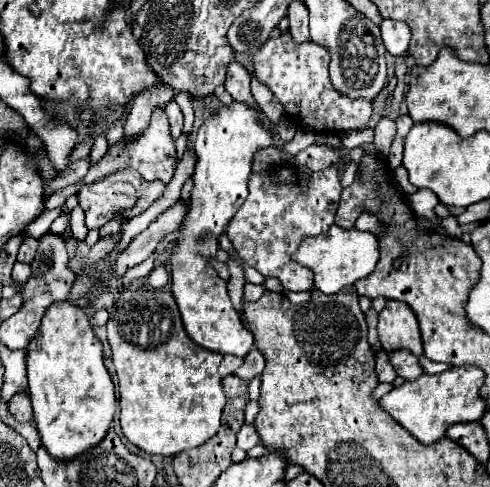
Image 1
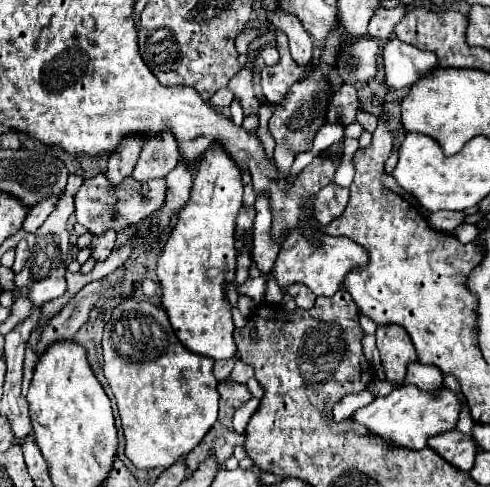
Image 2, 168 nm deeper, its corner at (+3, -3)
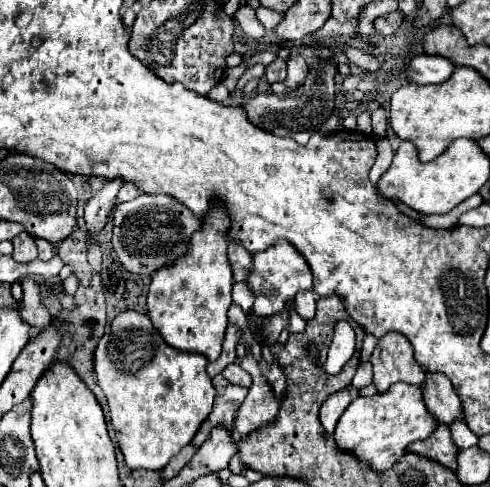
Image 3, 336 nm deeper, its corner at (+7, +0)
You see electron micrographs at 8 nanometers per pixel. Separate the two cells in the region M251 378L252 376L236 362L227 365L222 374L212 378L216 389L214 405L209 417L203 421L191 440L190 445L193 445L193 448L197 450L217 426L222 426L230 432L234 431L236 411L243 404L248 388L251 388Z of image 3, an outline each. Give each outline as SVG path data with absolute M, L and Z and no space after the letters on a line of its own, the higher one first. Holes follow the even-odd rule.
M231 363L225 367L225 370L222 371L225 380L229 381L232 385L239 385L245 388L251 388L252 376L241 367L239 363Z
M222 374L213 377L212 383L216 389L213 408L209 417L203 421L190 443L196 450L207 439L207 436L211 434L211 430L217 426L222 426L222 428L230 432L234 431L236 411L243 404L248 393L248 388L232 385L225 380Z

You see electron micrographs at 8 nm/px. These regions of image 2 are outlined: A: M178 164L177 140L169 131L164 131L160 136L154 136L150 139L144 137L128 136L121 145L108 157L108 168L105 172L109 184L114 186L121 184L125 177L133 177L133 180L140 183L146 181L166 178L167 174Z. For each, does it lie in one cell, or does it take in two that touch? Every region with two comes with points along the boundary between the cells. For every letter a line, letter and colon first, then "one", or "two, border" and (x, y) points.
A: two, border (144, 139), (131, 173), (132, 176)

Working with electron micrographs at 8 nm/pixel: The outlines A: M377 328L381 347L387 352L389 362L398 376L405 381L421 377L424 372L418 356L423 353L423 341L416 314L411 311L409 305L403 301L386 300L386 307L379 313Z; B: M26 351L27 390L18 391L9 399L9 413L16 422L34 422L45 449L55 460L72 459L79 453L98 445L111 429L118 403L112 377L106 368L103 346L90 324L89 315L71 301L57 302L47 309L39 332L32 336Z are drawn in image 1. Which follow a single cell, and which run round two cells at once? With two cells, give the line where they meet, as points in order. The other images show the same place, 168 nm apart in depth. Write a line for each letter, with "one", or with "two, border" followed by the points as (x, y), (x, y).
A: two, border (386, 351), (396, 348), (408, 348), (417, 356)
B: two, border (27, 390), (33, 411), (33, 421)

